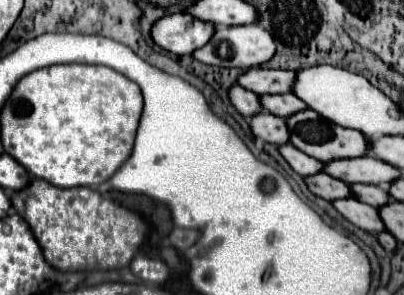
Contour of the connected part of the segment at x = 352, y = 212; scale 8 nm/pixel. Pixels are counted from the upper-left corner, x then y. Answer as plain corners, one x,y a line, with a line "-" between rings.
353,196
343,198
343,200
335,200
333,206
345,220
349,220
351,224
355,224
361,230
367,230
371,234
377,234
377,232
385,230
383,222
377,214
377,208
373,208
369,204
363,204
359,200
355,200

